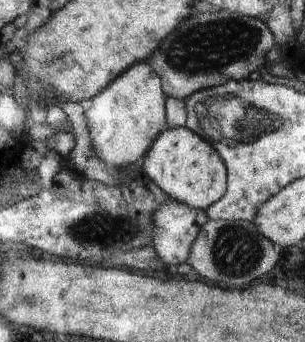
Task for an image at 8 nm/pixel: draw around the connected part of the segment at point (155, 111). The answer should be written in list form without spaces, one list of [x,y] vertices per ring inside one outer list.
[[[149,61],[136,64],[88,104],[87,120],[96,156],[107,163],[110,173],[142,164],[169,124],[168,96],[163,78]]]

